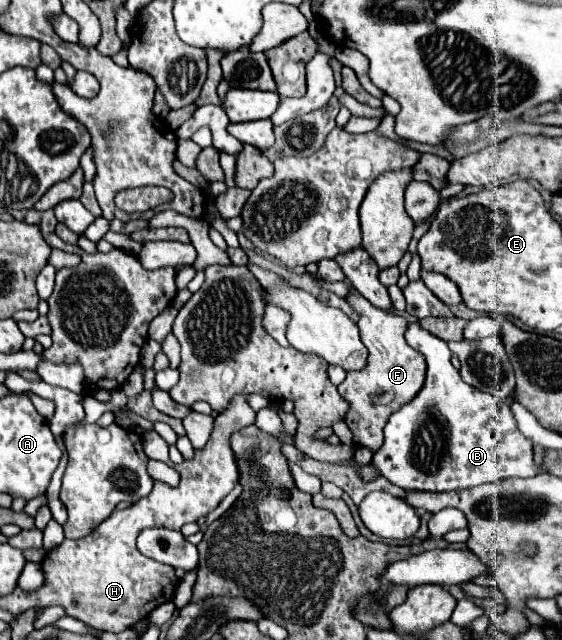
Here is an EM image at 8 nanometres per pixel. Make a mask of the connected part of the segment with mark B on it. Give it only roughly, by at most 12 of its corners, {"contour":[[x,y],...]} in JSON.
{"contour":[[422,330],[426,384],[384,426],[392,484],[450,492],[536,476],[510,406]]}

